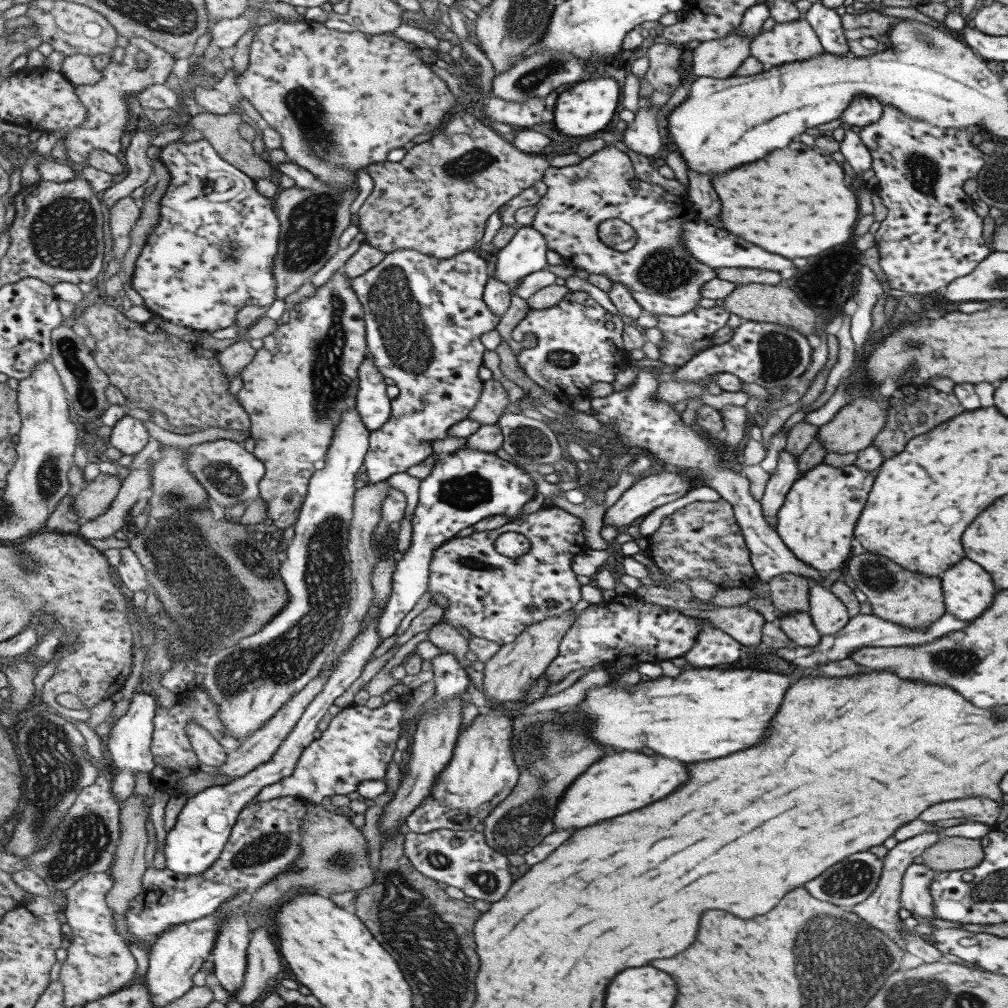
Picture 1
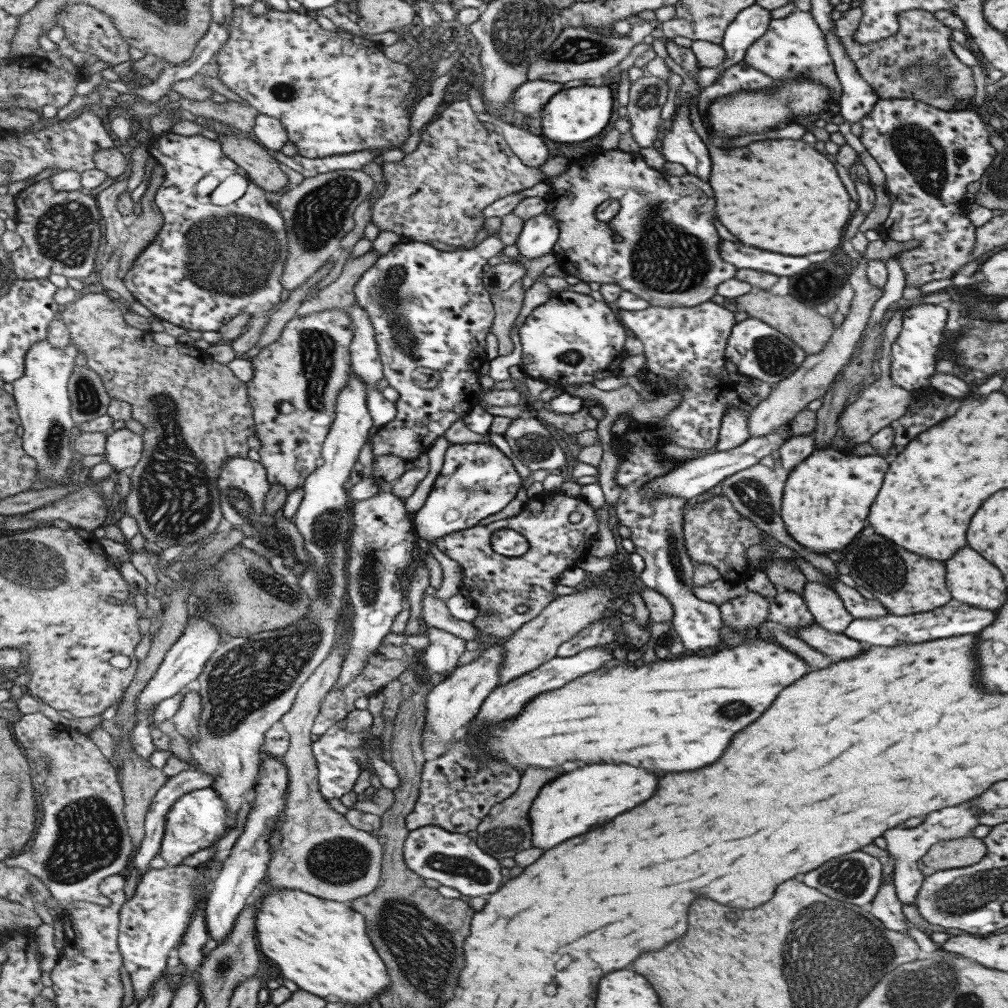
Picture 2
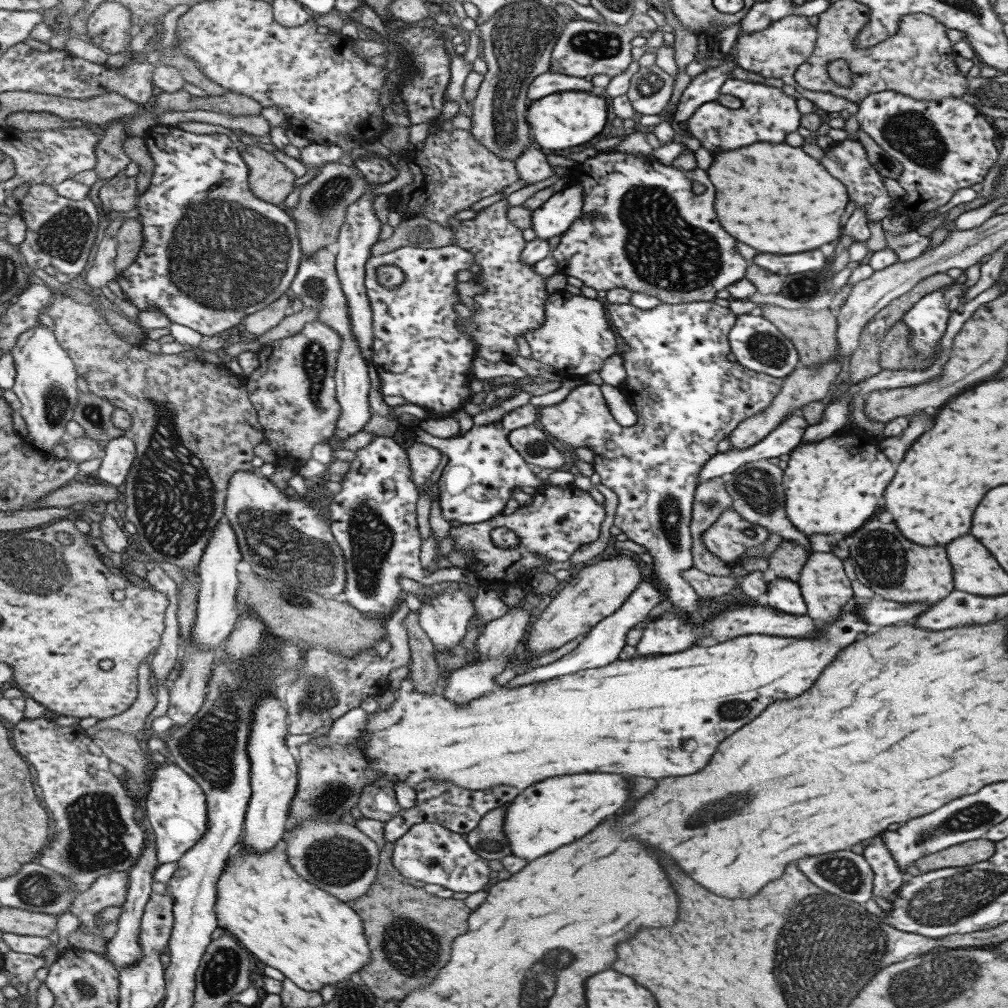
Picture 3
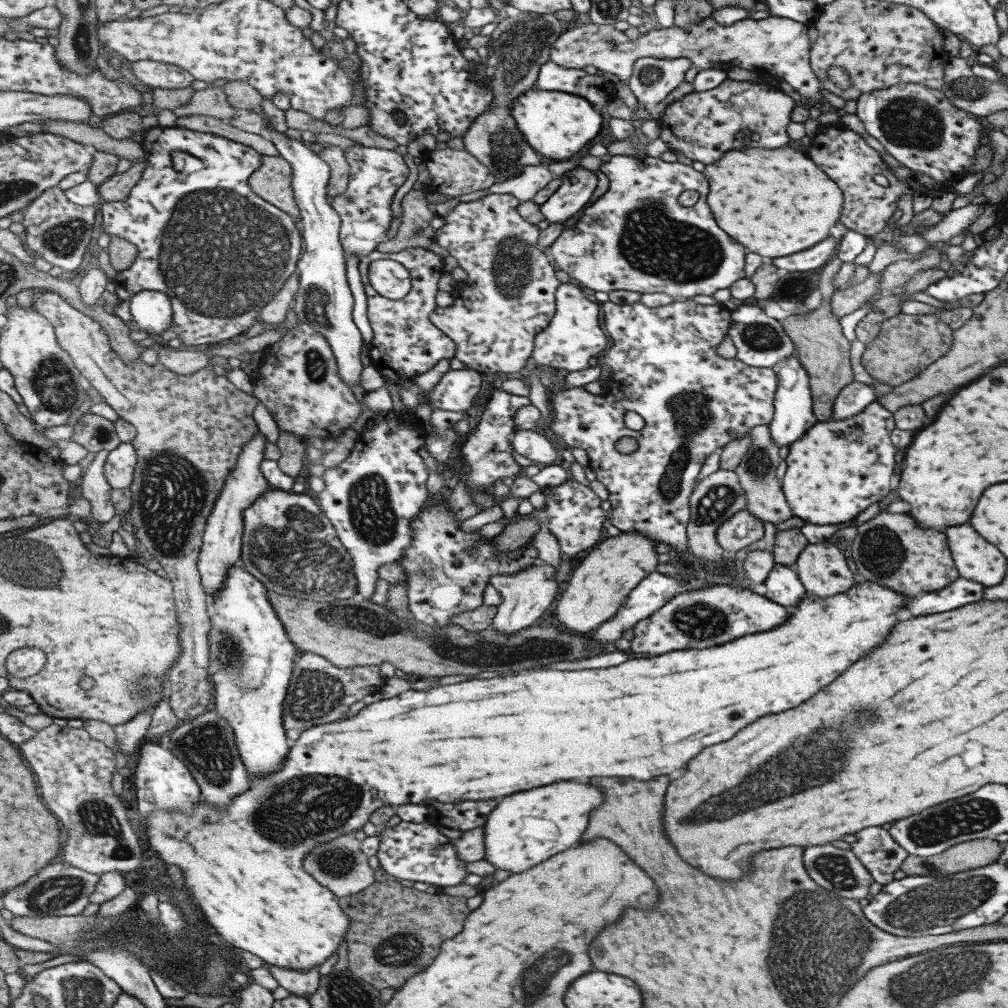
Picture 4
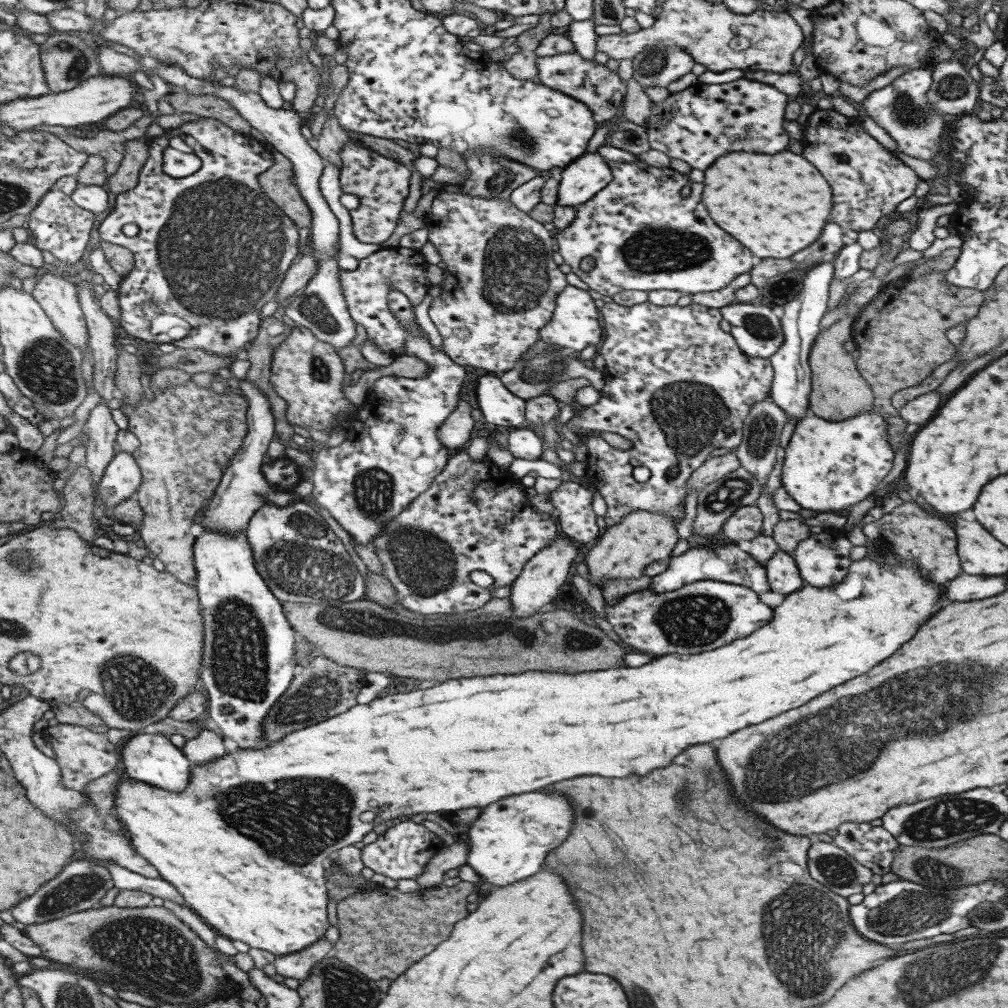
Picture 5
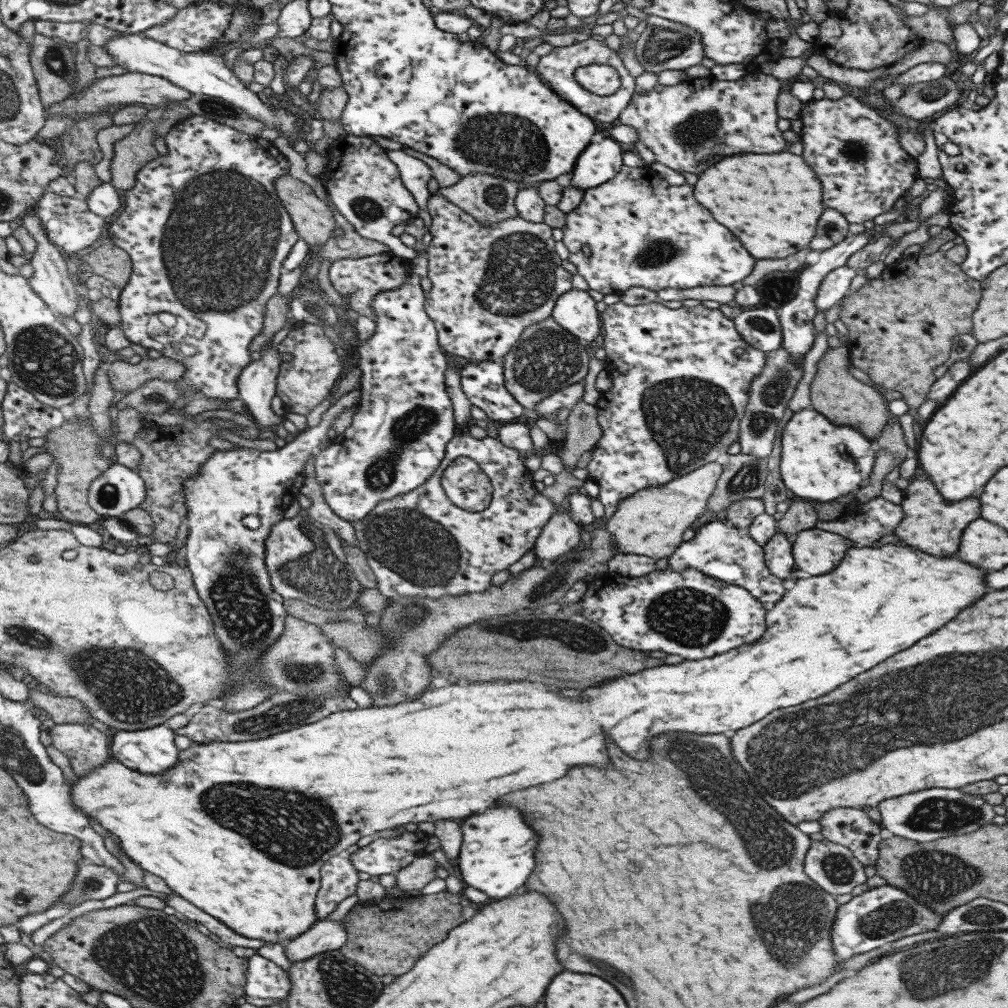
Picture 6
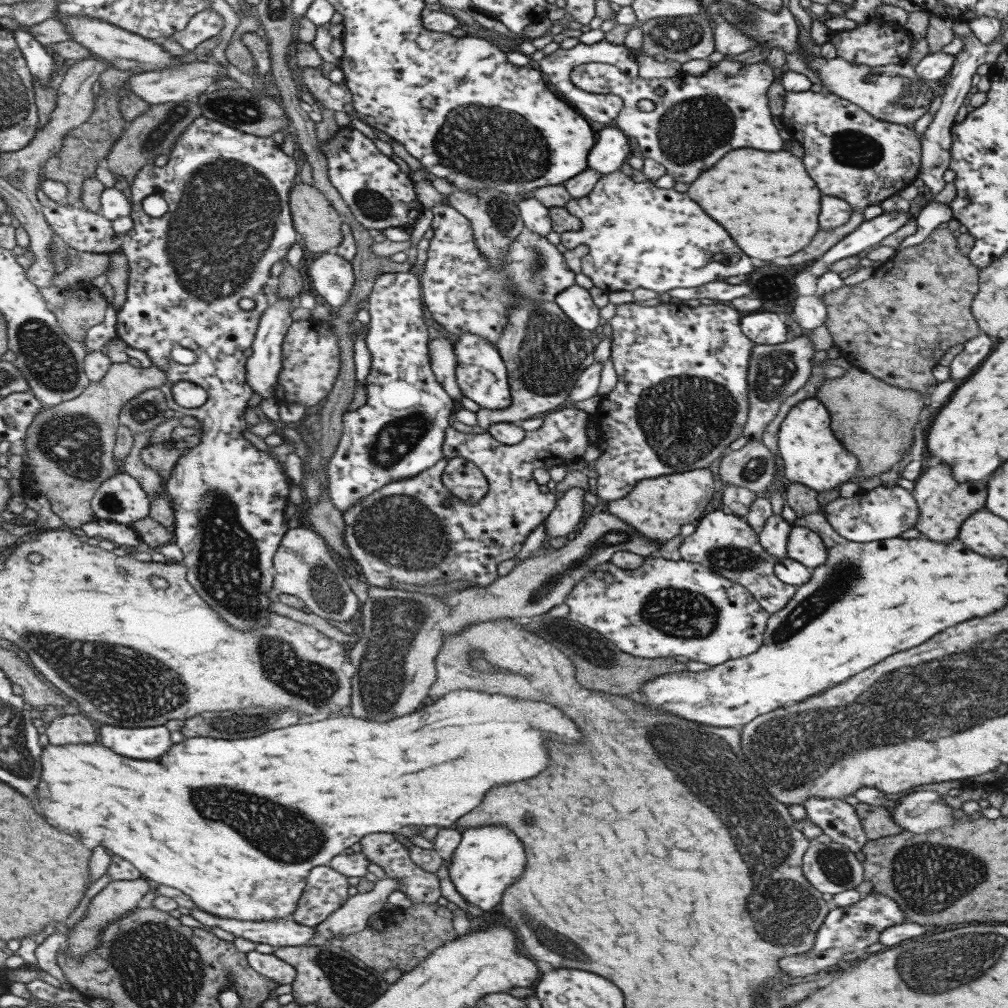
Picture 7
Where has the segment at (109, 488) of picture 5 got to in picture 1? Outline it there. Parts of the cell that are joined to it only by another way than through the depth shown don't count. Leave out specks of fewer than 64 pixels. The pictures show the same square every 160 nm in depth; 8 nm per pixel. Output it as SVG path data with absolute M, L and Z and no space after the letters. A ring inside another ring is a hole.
M123 416L113 427L109 445L119 449L121 454L135 454L147 442L147 432L139 420Z

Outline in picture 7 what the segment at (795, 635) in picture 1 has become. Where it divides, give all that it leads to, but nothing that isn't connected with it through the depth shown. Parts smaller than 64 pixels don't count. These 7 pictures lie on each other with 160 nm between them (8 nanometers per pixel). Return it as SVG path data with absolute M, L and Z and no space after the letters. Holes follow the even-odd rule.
M772 514L757 531L759 544L771 556L781 560L786 556L786 540L791 529L780 514Z

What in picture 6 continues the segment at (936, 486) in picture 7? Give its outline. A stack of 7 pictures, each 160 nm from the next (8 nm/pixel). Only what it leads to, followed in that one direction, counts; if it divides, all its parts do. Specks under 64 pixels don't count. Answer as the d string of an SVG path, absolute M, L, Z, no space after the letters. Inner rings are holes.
M931 479L908 480L908 486L901 491L902 499L900 502L903 518L899 524L892 530L892 534L899 538L895 544L915 546L923 550L925 554L933 556L949 556L957 550L961 533L967 522L979 518L979 502L977 498L964 498L957 502L946 501L937 488L932 485Z

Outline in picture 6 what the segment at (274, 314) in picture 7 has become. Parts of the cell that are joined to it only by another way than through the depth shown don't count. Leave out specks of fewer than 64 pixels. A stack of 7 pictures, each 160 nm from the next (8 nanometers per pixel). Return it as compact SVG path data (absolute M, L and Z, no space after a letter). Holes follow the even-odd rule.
M267 343L264 351L260 353L259 360L249 362L247 367L243 367L236 381L237 396L243 400L246 406L248 417L252 419L257 427L276 427L285 420L284 416L275 416L269 409L269 402L274 398L275 379L277 379L277 371L279 371L279 356L276 347Z

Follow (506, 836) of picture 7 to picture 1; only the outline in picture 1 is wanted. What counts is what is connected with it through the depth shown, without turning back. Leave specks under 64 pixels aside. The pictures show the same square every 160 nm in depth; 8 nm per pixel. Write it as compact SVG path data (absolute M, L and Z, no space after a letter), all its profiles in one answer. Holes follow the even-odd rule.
M621 752L603 756L593 762L579 778L571 782L571 786L563 792L556 802L551 822L555 830L569 828L585 828L597 824L601 820L643 808L663 796L667 796L675 786L681 786L687 780L685 766L681 762L671 762L663 756L643 756L633 752Z

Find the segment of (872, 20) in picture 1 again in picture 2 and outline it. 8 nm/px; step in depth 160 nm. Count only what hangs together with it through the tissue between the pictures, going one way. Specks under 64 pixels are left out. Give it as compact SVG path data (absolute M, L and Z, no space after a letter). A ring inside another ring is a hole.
M856 4L851 6L841 14L841 18L832 22L832 31L860 77L867 82L879 99L917 100L944 111L951 111L955 104L966 105L972 99L975 87L973 77L971 77L971 69L960 63L949 47L949 40L955 32L936 20L933 13L925 10L907 10L899 13L897 15L898 29L895 34L877 42L859 44L852 38L861 16L859 6ZM912 64L936 64L938 68L942 68L942 74L946 74L944 76L946 89L942 93L936 93L935 89L929 87L922 89L910 85L902 77L902 70Z

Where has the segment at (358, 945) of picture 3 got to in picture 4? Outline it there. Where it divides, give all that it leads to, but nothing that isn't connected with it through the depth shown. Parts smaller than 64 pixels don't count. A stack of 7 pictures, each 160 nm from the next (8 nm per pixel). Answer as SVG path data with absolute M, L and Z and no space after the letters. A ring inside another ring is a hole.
M873 581L854 582L845 592L830 597L821 598L805 594L794 606L795 612L790 614L786 621L775 626L773 630L759 632L759 634L747 634L747 636L735 638L735 642L727 642L723 646L713 646L713 648L703 648L703 650L673 650L671 654L653 656L653 658L631 658L619 666L599 668L599 670L593 668L571 671L537 669L527 672L521 671L516 674L509 672L487 679L466 679L454 684L438 685L419 691L401 690L400 694L396 696L379 699L365 705L351 717L321 723L303 730L291 743L287 756L276 771L266 775L248 776L247 790L235 795L222 809L212 808L202 798L199 798L192 806L190 813L153 809L153 812L145 818L147 842L149 848L157 853L157 857L161 861L169 866L175 865L183 873L184 885L189 889L197 909L203 913L202 918L213 927L223 945L234 946L241 948L242 951L250 952L263 960L267 966L309 972L311 968L318 968L323 964L332 952L336 952L343 934L346 934L348 916L339 909L339 898L313 880L309 874L303 872L301 862L317 845L329 843L329 841L337 839L337 836L352 834L361 829L361 826L367 822L369 814L376 808L381 808L383 802L391 804L391 806L399 806L403 802L405 804L419 804L425 798L437 800L437 802L487 800L487 798L507 796L513 792L521 792L521 790L529 790L529 788L537 788L537 786L545 786L545 784L561 782L561 780L591 778L591 776L623 776L623 778L633 778L633 780L643 782L643 780L649 780L653 776L669 774L673 770L685 768L687 760L693 758L701 748L729 740L737 730L741 730L743 726L751 724L753 720L757 720L765 714L775 714L775 712L783 712L783 710L799 706L801 702L811 698L815 692L819 692L823 686L827 686L831 680L835 680L853 662L865 658L865 654L886 640L887 635L891 633L891 626L895 626L901 620L903 606L906 604L905 598L907 596L903 596L903 593L878 585Z

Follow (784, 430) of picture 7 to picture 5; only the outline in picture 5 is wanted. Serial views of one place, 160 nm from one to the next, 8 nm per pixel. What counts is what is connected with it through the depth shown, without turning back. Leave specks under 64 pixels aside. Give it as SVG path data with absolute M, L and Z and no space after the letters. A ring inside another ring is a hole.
M872 410L859 412L854 418L827 421L808 414L794 425L784 448L780 483L785 492L800 506L813 512L846 514L850 506L876 492L876 487L891 468L893 451L888 444L886 423Z

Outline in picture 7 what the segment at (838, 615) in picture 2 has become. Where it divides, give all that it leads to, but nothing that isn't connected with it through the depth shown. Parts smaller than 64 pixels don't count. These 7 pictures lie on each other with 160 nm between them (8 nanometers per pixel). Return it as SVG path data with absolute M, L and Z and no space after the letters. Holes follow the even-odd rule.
M792 526L786 540L786 556L803 566L815 568L825 562L826 546L812 530Z

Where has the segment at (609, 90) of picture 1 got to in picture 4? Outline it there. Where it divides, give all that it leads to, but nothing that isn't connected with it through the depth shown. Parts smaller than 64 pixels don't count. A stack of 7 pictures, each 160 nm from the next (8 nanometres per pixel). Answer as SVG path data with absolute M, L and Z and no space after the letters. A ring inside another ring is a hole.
M524 90L510 102L508 114L515 121L516 129L523 134L524 141L550 162L572 159L601 128L598 109L584 98L559 91Z

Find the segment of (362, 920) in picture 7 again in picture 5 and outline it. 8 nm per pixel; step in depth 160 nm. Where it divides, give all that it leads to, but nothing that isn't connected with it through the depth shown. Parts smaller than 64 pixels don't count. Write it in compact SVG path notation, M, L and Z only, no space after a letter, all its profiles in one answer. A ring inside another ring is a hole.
M465 842L461 844L453 843L440 849L427 862L423 874L415 879L418 886L421 888L438 886L448 870L457 869L466 864L467 852L469 852L469 845L465 844ZM325 937L318 938L301 950L283 956L275 956L273 963L275 972L282 978L291 978L299 982L307 980L315 963L331 953L332 944Z

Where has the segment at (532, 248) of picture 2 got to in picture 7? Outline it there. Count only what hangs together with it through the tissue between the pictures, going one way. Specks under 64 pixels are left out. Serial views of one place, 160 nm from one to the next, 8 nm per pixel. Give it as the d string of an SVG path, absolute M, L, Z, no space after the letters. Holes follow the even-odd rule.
M615 124L603 127L595 132L595 139L589 155L587 167L609 174L620 170L620 166L631 154L628 136Z

